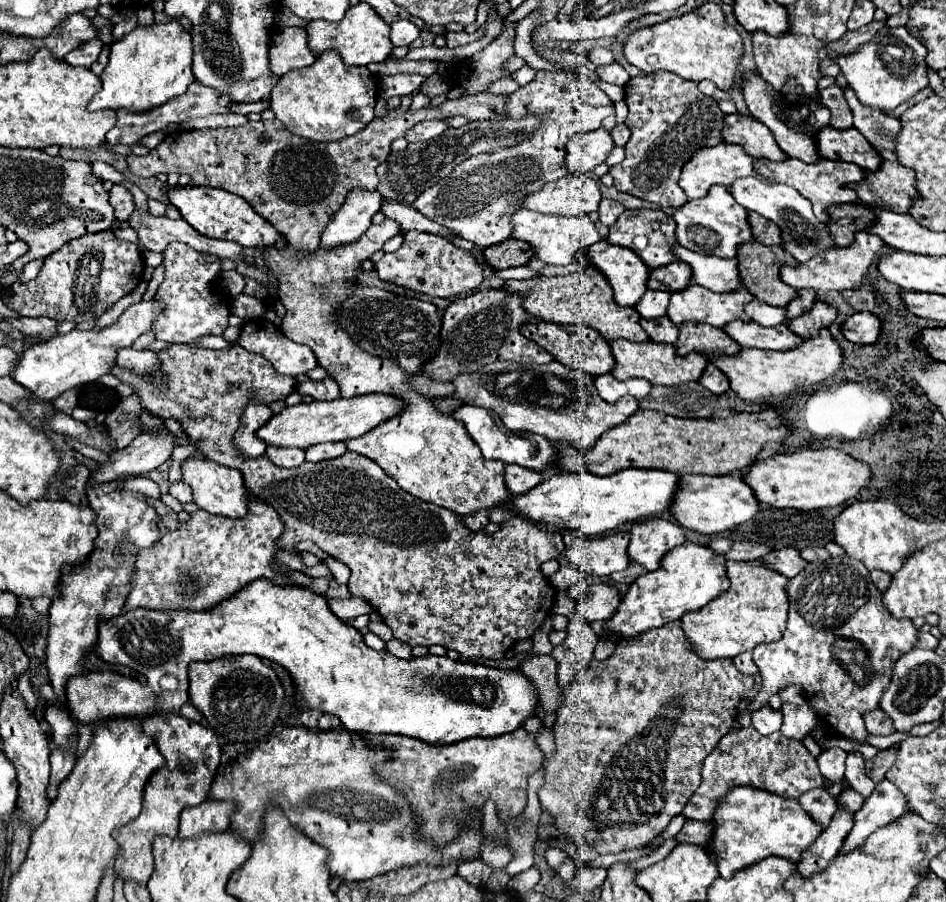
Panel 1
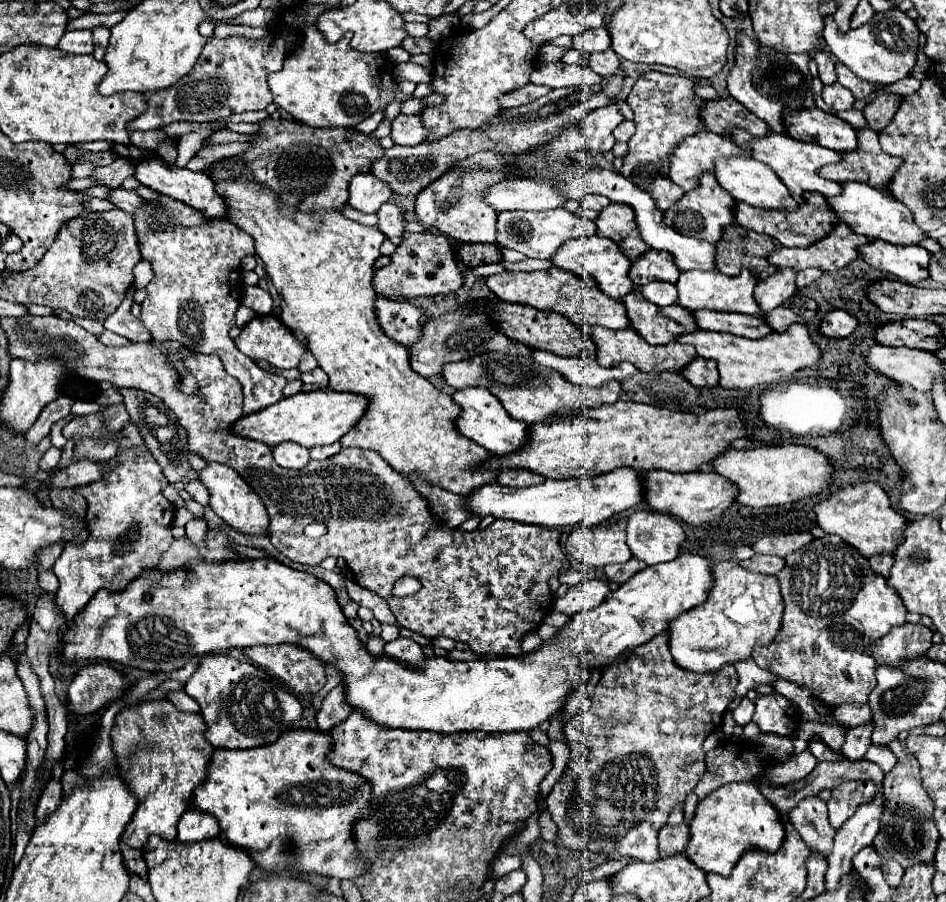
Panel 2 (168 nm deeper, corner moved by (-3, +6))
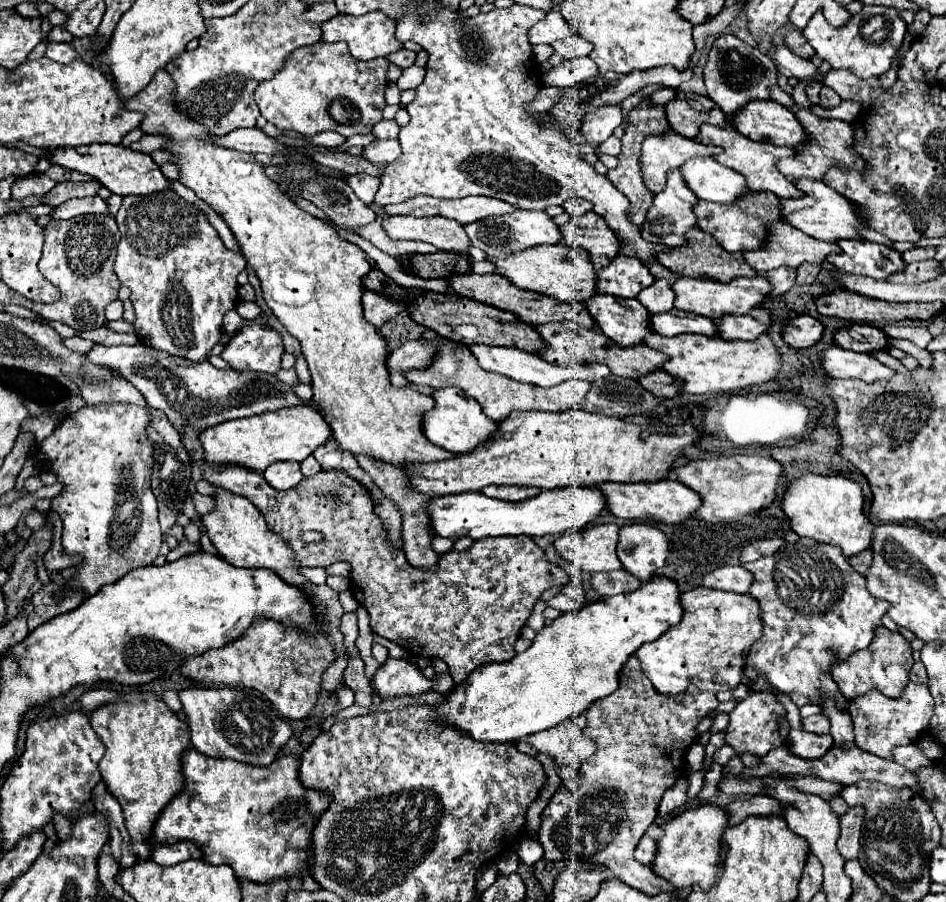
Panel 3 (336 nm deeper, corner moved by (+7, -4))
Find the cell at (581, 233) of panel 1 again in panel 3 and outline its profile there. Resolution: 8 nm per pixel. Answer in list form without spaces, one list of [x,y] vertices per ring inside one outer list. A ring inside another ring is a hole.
[[[517,210],[513,214],[471,222],[465,226],[465,232],[471,238],[473,246],[481,248],[489,258],[505,258],[505,254],[515,254],[517,250],[525,250],[529,246],[561,242],[559,226],[551,220],[551,216],[547,216],[545,212],[529,212],[529,210]]]

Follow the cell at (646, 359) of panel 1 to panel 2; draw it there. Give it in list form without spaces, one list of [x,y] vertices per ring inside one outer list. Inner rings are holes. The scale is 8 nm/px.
[[[579,324],[579,328],[591,336],[591,340],[595,342],[595,360],[599,366],[605,366],[605,368],[611,368],[611,366],[617,366],[619,362],[627,360],[631,364],[635,364],[637,370],[641,372],[679,372],[683,366],[689,364],[689,360],[695,358],[695,348],[691,348],[689,344],[679,344],[679,342],[669,342],[669,344],[663,344],[663,346],[651,346],[647,344],[633,328],[627,328],[627,330],[609,330],[609,328],[603,328],[603,326],[587,326],[587,324]]]

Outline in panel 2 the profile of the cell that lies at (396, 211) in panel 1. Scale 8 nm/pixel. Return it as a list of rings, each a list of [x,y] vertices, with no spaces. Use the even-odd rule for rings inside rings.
[[[385,202],[385,204],[377,210],[377,216],[379,216],[377,228],[385,234],[385,238],[395,238],[395,236],[401,236],[401,234],[405,232],[403,212],[401,212],[395,204]]]

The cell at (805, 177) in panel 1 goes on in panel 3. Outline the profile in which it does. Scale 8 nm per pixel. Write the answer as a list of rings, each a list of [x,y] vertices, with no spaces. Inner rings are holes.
[[[705,124],[701,126],[701,134],[699,138],[703,144],[713,144],[713,146],[721,146],[725,152],[715,156],[717,162],[725,164],[727,168],[737,170],[739,174],[743,174],[747,178],[747,186],[753,192],[773,192],[779,198],[801,198],[801,190],[797,190],[797,186],[787,180],[779,170],[777,170],[777,162],[781,158],[789,158],[795,154],[793,148],[785,148],[785,146],[773,146],[767,142],[755,142],[745,138],[741,132],[737,132],[735,128],[719,128],[719,126],[711,126]]]

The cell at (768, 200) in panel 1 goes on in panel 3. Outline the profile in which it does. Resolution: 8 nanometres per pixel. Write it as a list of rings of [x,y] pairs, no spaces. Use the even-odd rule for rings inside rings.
[[[691,158],[681,166],[687,186],[707,202],[737,202],[749,194],[745,176],[719,164],[715,158]]]

